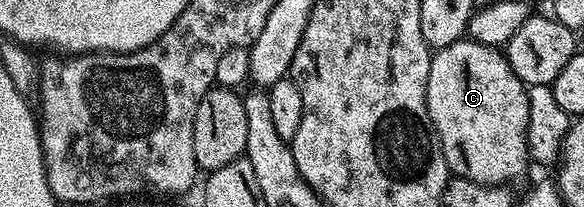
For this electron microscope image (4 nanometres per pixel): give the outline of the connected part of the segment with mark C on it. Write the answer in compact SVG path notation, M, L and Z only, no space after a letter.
M461 38L450 47L439 49L430 62L426 102L452 176L464 176L479 184L508 186L511 180L518 179L530 168L526 142L526 126L530 118L528 88L520 81L518 74L510 70L507 55L500 48L491 48L471 38Z

